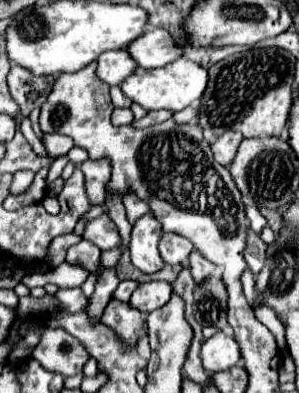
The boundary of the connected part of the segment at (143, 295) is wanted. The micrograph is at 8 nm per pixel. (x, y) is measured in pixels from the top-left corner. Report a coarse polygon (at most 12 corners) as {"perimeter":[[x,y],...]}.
{"perimeter":[[167,282],[139,284],[129,304],[149,314],[171,298]]}

